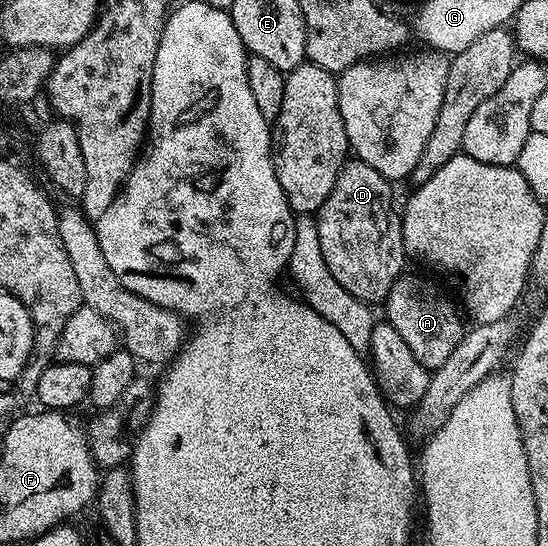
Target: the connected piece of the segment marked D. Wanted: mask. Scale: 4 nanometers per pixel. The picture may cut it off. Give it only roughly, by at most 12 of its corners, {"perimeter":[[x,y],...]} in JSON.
{"perimeter":[[345,161],[315,215],[322,260],[383,303],[406,270],[389,179]]}

